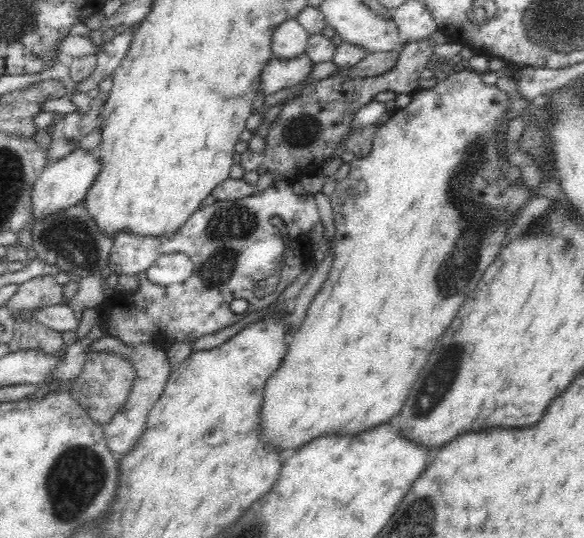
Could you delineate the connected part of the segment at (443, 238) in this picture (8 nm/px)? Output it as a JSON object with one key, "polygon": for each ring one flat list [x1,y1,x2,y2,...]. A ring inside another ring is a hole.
{"polygon":[[456,71,442,81,436,81,432,88,420,88,411,92,411,100,405,107,392,109,389,119,377,127,372,137,371,151,365,157,354,158,350,163,347,176,336,182,334,190,328,193,331,215,335,227,335,237,332,243,333,267,329,271,327,281,311,301,305,319,298,329,290,336,289,345,281,367,267,380,264,388,263,405,261,405,261,423,263,437,269,444,279,448,279,453,291,447,301,447,318,435,354,434,368,430,374,425,385,423,402,408,402,405,415,383,415,377,427,363,429,353,433,351,437,339,451,325,451,319,461,309,463,301,473,293,477,281,483,277,487,265,495,261,501,253,503,241,507,237,507,223,515,217,525,203,532,199,534,188,529,188,523,181,511,185,507,181,507,151,503,151,503,143,499,139,501,125,507,124,509,111,509,95,495,86,483,81,479,71]]}

